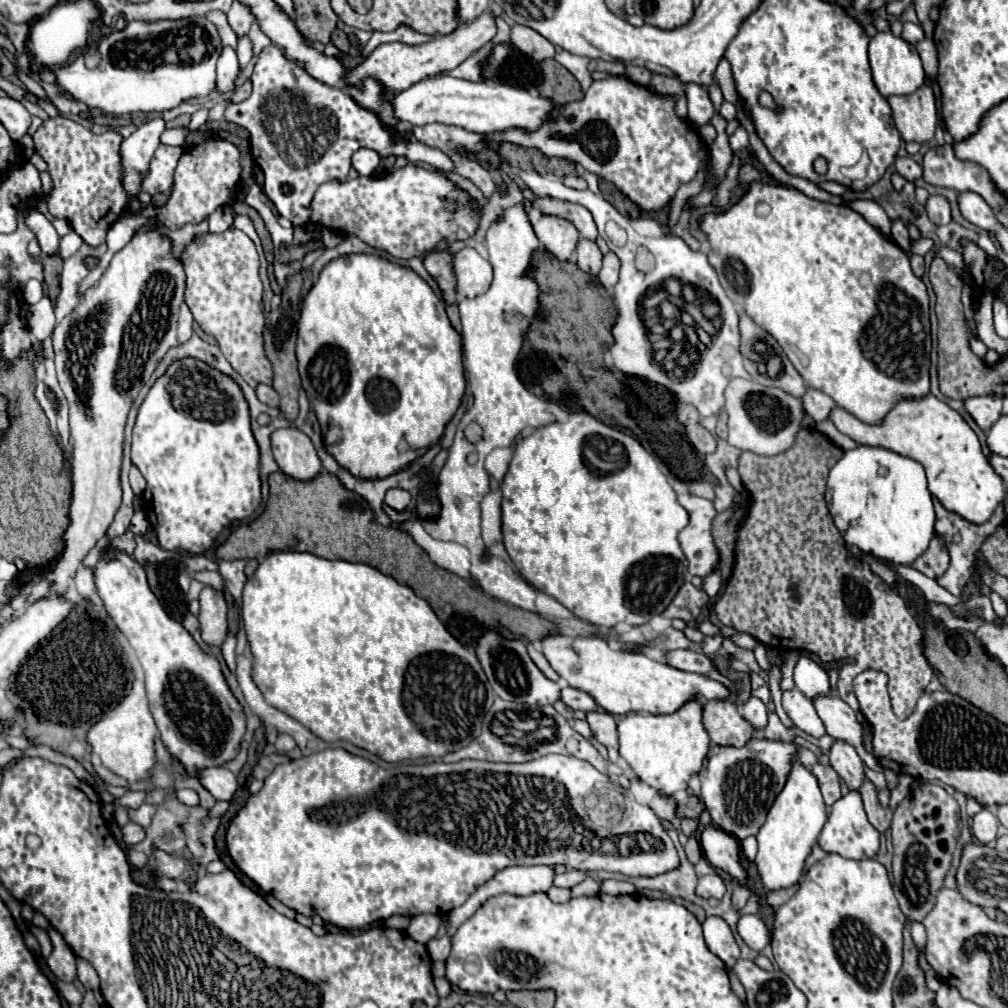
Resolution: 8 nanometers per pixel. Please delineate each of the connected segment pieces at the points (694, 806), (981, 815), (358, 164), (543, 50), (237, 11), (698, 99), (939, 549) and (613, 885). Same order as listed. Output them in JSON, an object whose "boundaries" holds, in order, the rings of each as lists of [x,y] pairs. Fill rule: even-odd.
{"boundaries":[[[[692,796],[692,798],[688,800],[688,804],[680,806],[678,810],[680,810],[680,816],[682,816],[682,818],[698,818],[700,812],[702,812],[702,808],[704,808],[704,804],[702,804],[696,796]]],[[[982,808],[978,814],[974,814],[972,834],[980,844],[996,840],[996,830],[998,830],[998,818],[988,808]]],[[[360,148],[354,156],[352,156],[352,166],[358,170],[360,176],[370,176],[378,164],[380,164],[380,154],[376,150],[370,148]]],[[[514,24],[510,30],[510,42],[536,62],[554,58],[554,54],[556,54],[554,44],[548,42],[544,36],[540,36],[536,30],[532,30],[528,26]]],[[[234,2],[232,4],[232,8],[228,10],[228,24],[232,26],[232,30],[236,32],[236,36],[238,36],[238,40],[240,38],[244,38],[246,34],[248,34],[248,30],[250,30],[250,26],[252,26],[252,22],[254,22],[254,18],[252,18],[252,14],[248,14],[248,10],[244,10],[244,6],[240,6],[238,2]]],[[[686,86],[684,92],[688,98],[688,118],[698,126],[706,126],[714,114],[708,90],[704,86]]],[[[934,536],[928,550],[912,566],[916,570],[920,570],[922,574],[930,576],[930,578],[938,578],[938,576],[942,576],[946,572],[948,560],[950,558],[948,558],[948,552],[944,548],[944,542],[938,536]]],[[[604,880],[602,892],[606,894],[636,894],[636,886],[630,882],[618,882],[618,880]]]]}

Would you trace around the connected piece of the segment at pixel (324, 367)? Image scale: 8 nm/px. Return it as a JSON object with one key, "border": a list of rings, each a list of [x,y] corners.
{"border":[[[346,254],[330,260],[310,292],[304,298],[302,314],[298,320],[298,342],[296,342],[296,358],[298,358],[298,370],[302,378],[302,388],[306,390],[306,396],[312,404],[312,410],[318,418],[328,418],[330,428],[326,432],[324,442],[328,444],[328,452],[340,462],[340,466],[348,466],[352,474],[358,478],[376,478],[376,474],[392,474],[392,470],[400,470],[400,466],[408,466],[412,460],[422,456],[432,444],[440,440],[444,434],[446,424],[458,410],[466,380],[464,380],[464,366],[462,366],[462,342],[460,334],[450,326],[450,320],[446,316],[444,302],[436,296],[436,292],[430,288],[430,284],[420,278],[414,270],[394,264],[386,258],[380,258],[376,254]]]}

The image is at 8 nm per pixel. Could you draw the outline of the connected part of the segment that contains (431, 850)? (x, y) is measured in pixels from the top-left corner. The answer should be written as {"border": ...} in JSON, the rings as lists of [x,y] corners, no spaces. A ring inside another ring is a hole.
{"border":[[[330,748],[322,750],[320,754],[312,754],[288,764],[280,764],[274,768],[274,772],[264,780],[264,788],[248,798],[248,804],[232,818],[228,832],[226,832],[226,842],[228,842],[228,852],[236,866],[252,878],[264,892],[276,896],[280,902],[284,902],[288,908],[300,912],[300,914],[312,914],[314,912],[324,920],[330,922],[338,928],[346,930],[360,930],[370,926],[376,920],[386,920],[394,914],[402,916],[416,916],[416,914],[446,914],[452,908],[462,906],[470,894],[476,892],[478,886],[482,886],[488,878],[492,878],[498,868],[506,866],[528,866],[528,864],[564,864],[566,868],[574,870],[606,870],[606,872],[620,872],[626,876],[660,876],[664,872],[676,870],[680,866],[678,852],[668,836],[668,832],[662,828],[658,816],[652,812],[648,806],[640,806],[636,802],[626,804],[626,812],[620,820],[618,826],[614,828],[602,828],[596,826],[586,810],[584,810],[584,796],[588,796],[598,782],[604,782],[604,774],[598,772],[590,762],[578,760],[574,756],[564,756],[564,754],[548,754],[530,762],[514,764],[514,762],[488,762],[488,760],[460,760],[454,764],[444,764],[444,762],[432,762],[424,766],[408,766],[408,764],[398,764],[390,768],[382,768],[372,760],[366,760],[362,756],[354,756],[346,752],[344,748]]]}

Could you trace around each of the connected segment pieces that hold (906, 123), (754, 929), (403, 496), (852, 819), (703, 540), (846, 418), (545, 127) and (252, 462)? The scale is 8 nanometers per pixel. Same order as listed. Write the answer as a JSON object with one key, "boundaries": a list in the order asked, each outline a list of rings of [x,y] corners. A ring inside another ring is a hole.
{"boundaries":[[[[922,86],[908,96],[890,96],[888,102],[904,142],[924,144],[934,136],[938,112],[930,86]]],[[[748,914],[748,916],[742,916],[738,920],[738,934],[740,938],[752,948],[752,950],[762,950],[764,946],[770,944],[770,934],[768,934],[768,928],[766,924],[760,920],[760,916],[756,914]]],[[[390,488],[390,490],[386,492],[384,502],[386,502],[390,508],[394,508],[396,512],[404,512],[404,510],[408,508],[408,504],[412,502],[412,498],[410,498],[410,494],[408,494],[406,490],[402,490],[402,488]]],[[[848,792],[838,802],[834,802],[834,806],[830,808],[830,814],[828,814],[828,822],[818,838],[818,844],[826,852],[836,852],[836,854],[840,854],[844,858],[852,858],[852,860],[864,860],[864,858],[876,856],[878,844],[880,844],[880,834],[874,830],[872,824],[868,824],[866,812],[862,806],[862,798],[858,792]]],[[[680,494],[678,502],[690,516],[688,526],[680,532],[680,544],[688,558],[688,572],[692,576],[708,576],[720,562],[720,552],[712,540],[712,520],[716,516],[714,502],[692,494]]],[[[936,396],[898,402],[880,426],[868,426],[840,408],[832,410],[830,420],[856,444],[880,446],[920,462],[924,466],[932,496],[936,496],[948,512],[954,512],[972,524],[988,522],[996,506],[1006,496],[1004,480],[994,472],[990,460],[982,454],[976,432],[956,410],[952,410],[946,402],[940,402]]],[[[610,76],[604,80],[594,82],[580,102],[568,102],[550,112],[550,118],[534,132],[524,128],[508,128],[502,132],[486,134],[486,142],[500,144],[512,142],[524,148],[536,148],[546,156],[566,158],[570,162],[580,164],[592,174],[598,174],[612,182],[622,194],[626,194],[638,208],[642,210],[662,210],[672,196],[676,194],[678,186],[696,178],[700,170],[706,172],[706,184],[710,186],[710,152],[706,142],[702,140],[700,132],[688,120],[680,118],[674,112],[674,98],[672,96],[658,96],[650,88],[634,84],[626,76]]],[[[192,356],[174,360],[166,368],[166,374],[148,390],[132,430],[132,462],[148,482],[142,496],[146,516],[156,530],[158,546],[168,552],[184,550],[188,554],[204,554],[232,520],[248,518],[262,502],[260,450],[250,428],[250,410],[242,388],[230,376]],[[170,384],[174,386],[172,392],[184,390],[182,404],[174,402],[174,396],[168,390]],[[194,414],[214,414],[214,422],[196,418]]]]}

